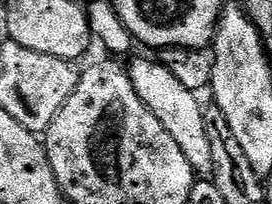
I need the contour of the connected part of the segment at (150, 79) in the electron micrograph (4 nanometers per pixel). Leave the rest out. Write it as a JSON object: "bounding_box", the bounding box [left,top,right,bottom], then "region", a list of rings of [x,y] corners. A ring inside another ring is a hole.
{"bounding_box":[128,59,213,178],"region":[[[160,59],[137,60],[134,64],[128,65],[131,86],[135,86],[135,94],[163,122],[163,130],[179,142],[187,162],[191,162],[194,173],[209,178],[213,175],[213,155],[211,154],[211,138],[207,138],[207,126],[205,125],[205,108],[200,104],[198,93],[187,90],[167,66],[161,64]]]}

